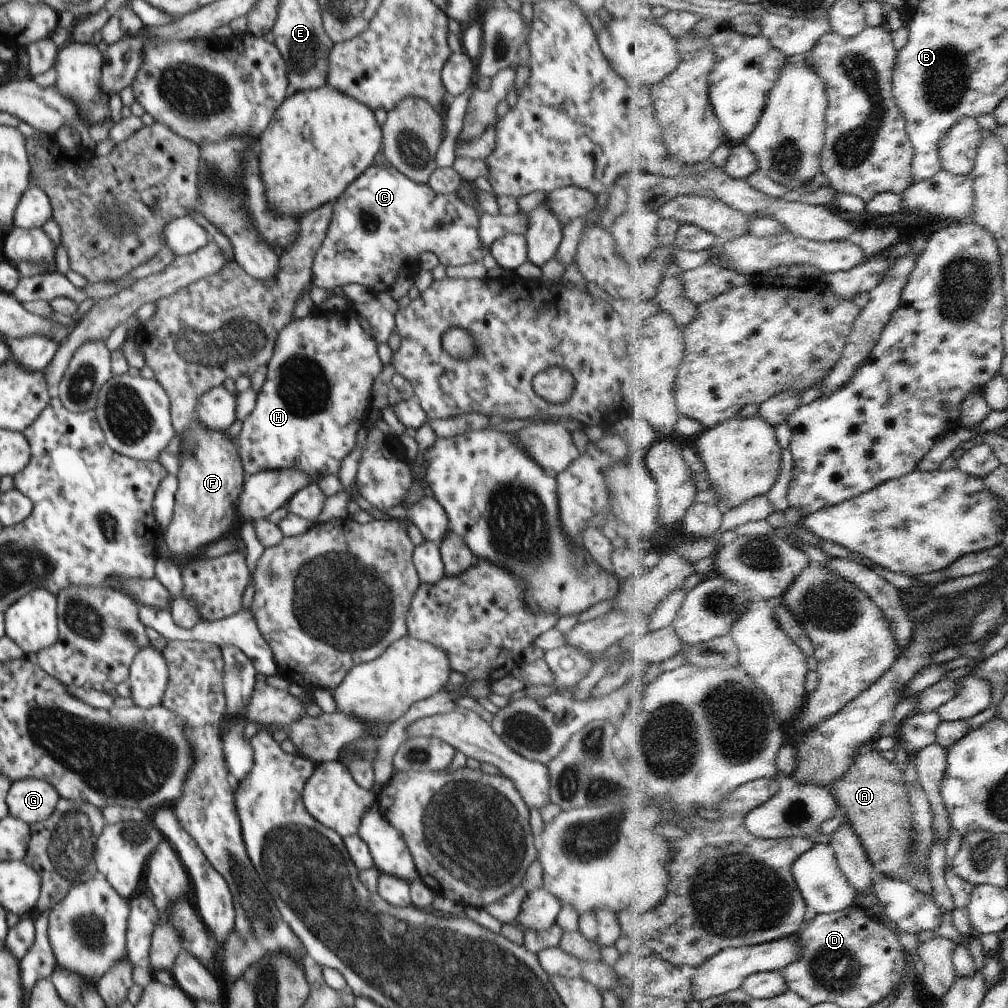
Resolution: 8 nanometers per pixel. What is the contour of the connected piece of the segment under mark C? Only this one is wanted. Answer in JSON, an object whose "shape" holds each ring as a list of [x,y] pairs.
{"shape":[[[378,160],[375,164],[370,165],[362,172],[352,184],[349,184],[346,190],[337,198],[336,202],[333,203],[333,215],[326,233],[326,238],[324,242],[322,242],[321,247],[317,250],[313,260],[312,284],[320,288],[334,289],[336,286],[342,287],[345,284],[356,283],[362,284],[362,286],[369,288],[373,294],[377,294],[379,292],[389,292],[392,288],[392,284],[400,275],[414,277],[418,256],[420,256],[422,252],[432,252],[432,254],[436,254],[438,260],[444,264],[444,266],[460,266],[463,264],[472,264],[472,262],[480,262],[486,254],[479,233],[480,223],[481,218],[479,212],[472,205],[466,204],[456,193],[452,193],[451,195],[438,194],[430,185],[414,182],[392,165],[383,165],[383,163]]]}

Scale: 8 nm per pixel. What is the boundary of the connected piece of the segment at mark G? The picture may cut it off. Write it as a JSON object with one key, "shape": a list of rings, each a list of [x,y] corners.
{"shape":[[[22,779],[11,782],[7,794],[9,814],[26,824],[45,821],[59,801],[58,791],[45,780]]]}

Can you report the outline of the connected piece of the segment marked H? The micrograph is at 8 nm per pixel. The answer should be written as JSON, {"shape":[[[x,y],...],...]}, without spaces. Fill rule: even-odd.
{"shape":[[[308,313],[305,317],[295,317],[290,324],[287,324],[280,333],[278,333],[276,344],[273,350],[273,355],[271,356],[271,359],[269,360],[269,363],[266,365],[267,375],[264,381],[264,384],[262,385],[262,388],[257,392],[257,399],[255,402],[254,410],[252,410],[252,414],[244,420],[242,423],[242,431],[239,439],[236,442],[237,445],[237,452],[240,455],[241,461],[243,462],[243,469],[246,474],[246,476],[250,476],[265,470],[274,470],[274,469],[300,469],[303,470],[303,473],[308,473],[312,478],[313,482],[318,482],[320,478],[328,476],[328,475],[336,475],[338,472],[338,469],[340,468],[340,463],[342,460],[344,460],[345,456],[348,456],[357,445],[357,436],[358,431],[363,428],[366,422],[366,414],[369,412],[372,404],[372,384],[374,384],[374,378],[380,374],[382,371],[382,367],[384,366],[382,364],[382,360],[380,357],[378,357],[378,348],[376,347],[378,342],[376,342],[375,338],[369,334],[368,332],[365,332],[364,329],[362,329],[362,326],[360,325],[360,322],[354,318],[354,316],[343,316],[341,313],[331,314],[329,316],[326,316],[326,314],[316,314],[312,315],[312,313]]]}

